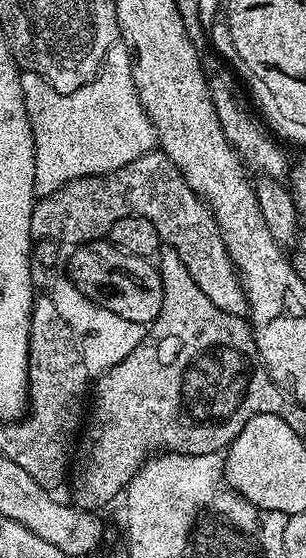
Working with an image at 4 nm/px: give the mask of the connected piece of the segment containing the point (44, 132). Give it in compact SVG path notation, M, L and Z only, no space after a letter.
M121 41L110 46L102 63L102 70L98 72L96 78L72 93L60 94L56 89L52 89L52 85L48 85L44 77L31 71L21 72L20 89L24 93L26 112L34 138L36 153L34 189L39 196L51 195L53 191L60 190L65 183L70 183L73 179L83 179L85 175L107 175L109 171L120 169L136 161L136 157L155 150L154 127L150 124L148 113L136 93L134 64L130 50Z

